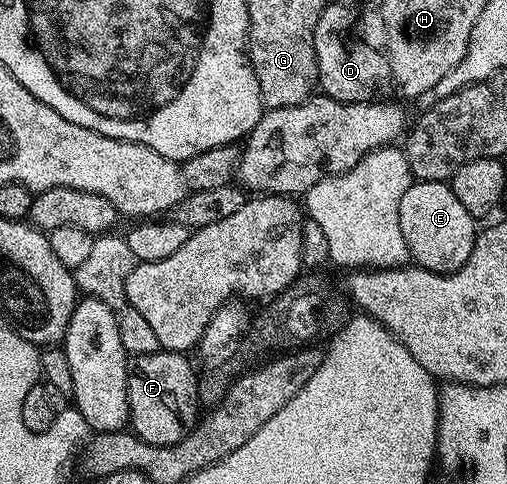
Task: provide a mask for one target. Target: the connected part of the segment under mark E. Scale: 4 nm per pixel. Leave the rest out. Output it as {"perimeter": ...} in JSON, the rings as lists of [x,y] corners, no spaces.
{"perimeter":[[[415,181],[409,189],[405,189],[405,197],[401,197],[401,233],[405,233],[405,245],[409,249],[411,259],[426,271],[436,271],[439,275],[452,275],[465,261],[469,261],[469,253],[473,253],[477,220],[457,201],[453,189],[447,183],[437,181]]]}

